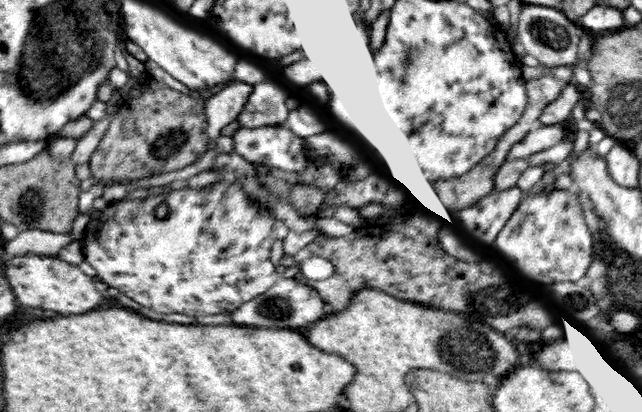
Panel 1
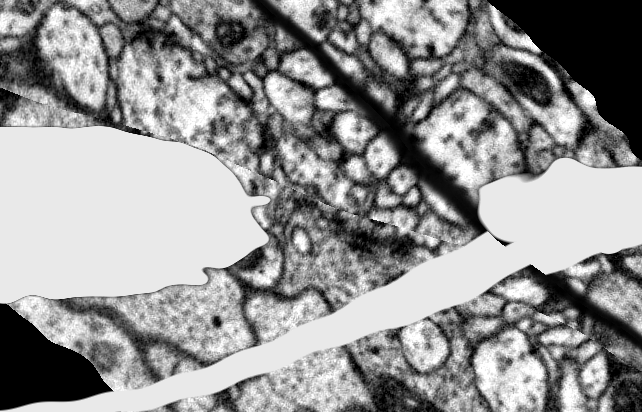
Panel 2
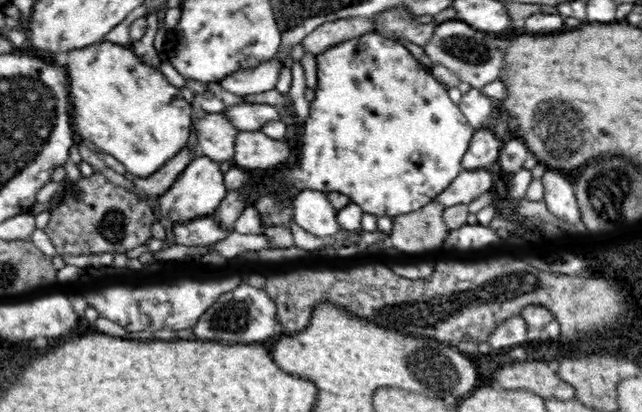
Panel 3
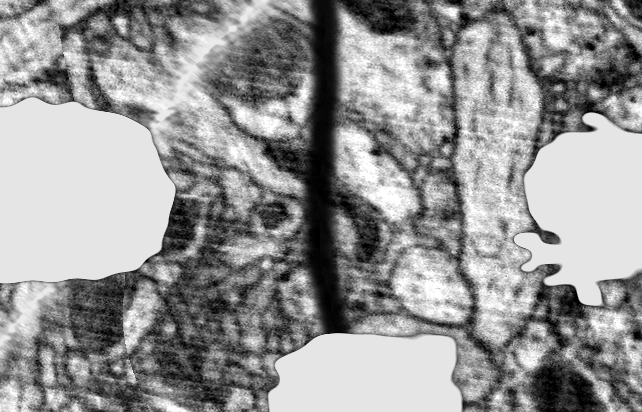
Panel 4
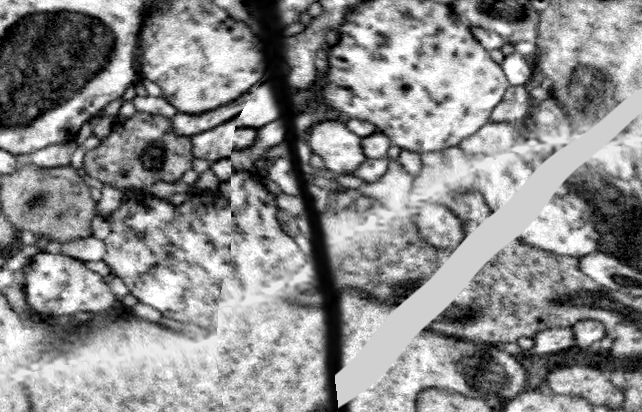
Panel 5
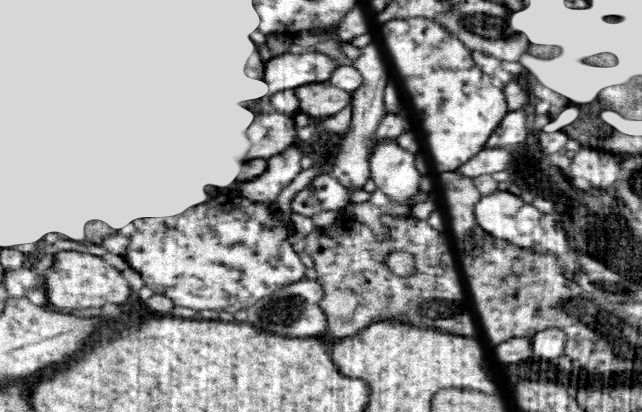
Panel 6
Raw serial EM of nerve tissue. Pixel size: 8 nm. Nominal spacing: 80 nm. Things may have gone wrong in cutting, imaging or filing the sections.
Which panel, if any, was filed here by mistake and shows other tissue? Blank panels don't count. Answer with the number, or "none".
4

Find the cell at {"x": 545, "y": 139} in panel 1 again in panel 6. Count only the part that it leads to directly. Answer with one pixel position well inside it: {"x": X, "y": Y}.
{"x": 489, "y": 161}

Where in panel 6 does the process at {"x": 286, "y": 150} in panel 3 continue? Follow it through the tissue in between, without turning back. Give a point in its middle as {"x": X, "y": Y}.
{"x": 319, "y": 101}

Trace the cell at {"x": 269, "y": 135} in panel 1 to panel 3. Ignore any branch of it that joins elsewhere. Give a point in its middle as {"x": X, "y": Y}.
{"x": 207, "y": 231}

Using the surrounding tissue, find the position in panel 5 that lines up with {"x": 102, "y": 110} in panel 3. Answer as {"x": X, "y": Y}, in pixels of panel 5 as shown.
{"x": 166, "y": 49}

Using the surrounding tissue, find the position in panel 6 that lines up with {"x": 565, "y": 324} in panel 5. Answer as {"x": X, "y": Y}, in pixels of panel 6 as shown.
{"x": 534, "y": 332}

